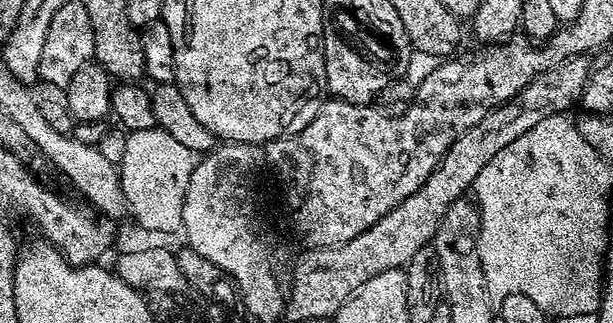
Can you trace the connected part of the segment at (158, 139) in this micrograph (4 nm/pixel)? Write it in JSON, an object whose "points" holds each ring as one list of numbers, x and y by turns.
{"points":[[158,128,133,130,127,134,125,156,121,156,117,165,130,217,135,217,141,229,152,230,155,234,171,234,184,229,185,192,200,157,193,148,184,148,169,136,169,132]]}

